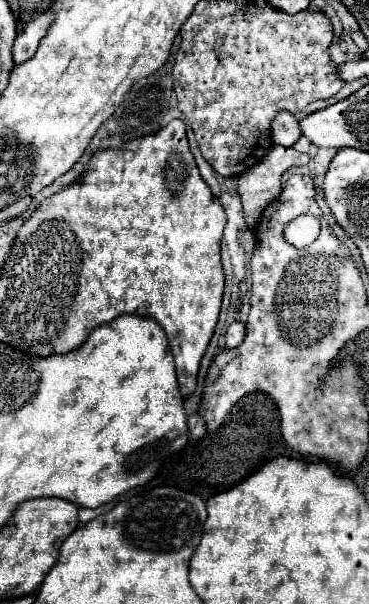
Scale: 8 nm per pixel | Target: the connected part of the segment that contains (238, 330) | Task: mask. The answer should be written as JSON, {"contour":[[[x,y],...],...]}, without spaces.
{"contour":[[[230,325],[226,331],[226,343],[232,343],[232,347],[238,347],[244,341],[246,329],[244,325]]]}

